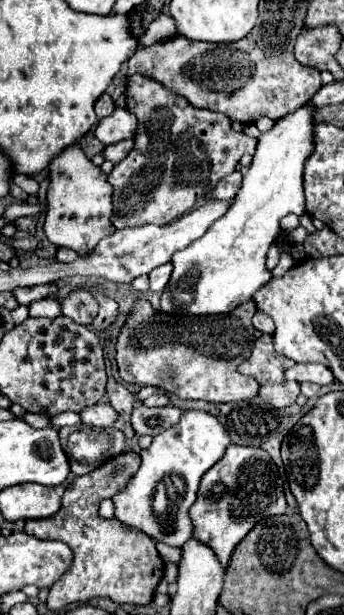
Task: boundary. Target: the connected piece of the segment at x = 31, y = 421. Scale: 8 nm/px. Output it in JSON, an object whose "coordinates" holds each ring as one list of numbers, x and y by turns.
{"coordinates":[[27,412,27,414,23,414,23,420,25,420,29,426,33,426,33,428,47,428,47,426,51,426,51,418,47,418,47,416,43,416,43,414]]}

